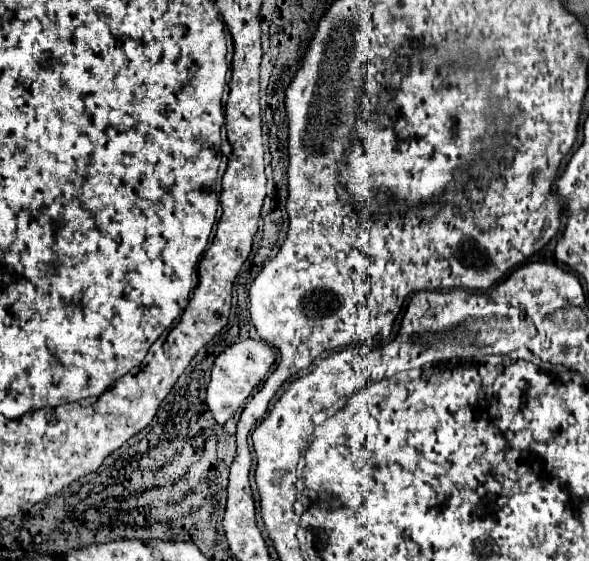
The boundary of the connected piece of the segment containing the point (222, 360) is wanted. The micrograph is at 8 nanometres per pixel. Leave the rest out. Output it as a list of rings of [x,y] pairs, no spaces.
[[[244,339],[240,343],[234,343],[216,357],[210,383],[206,389],[206,405],[212,417],[220,425],[224,425],[244,405],[244,401],[248,401],[248,397],[264,383],[274,361],[276,361],[274,347],[264,341],[254,341],[254,339]]]

